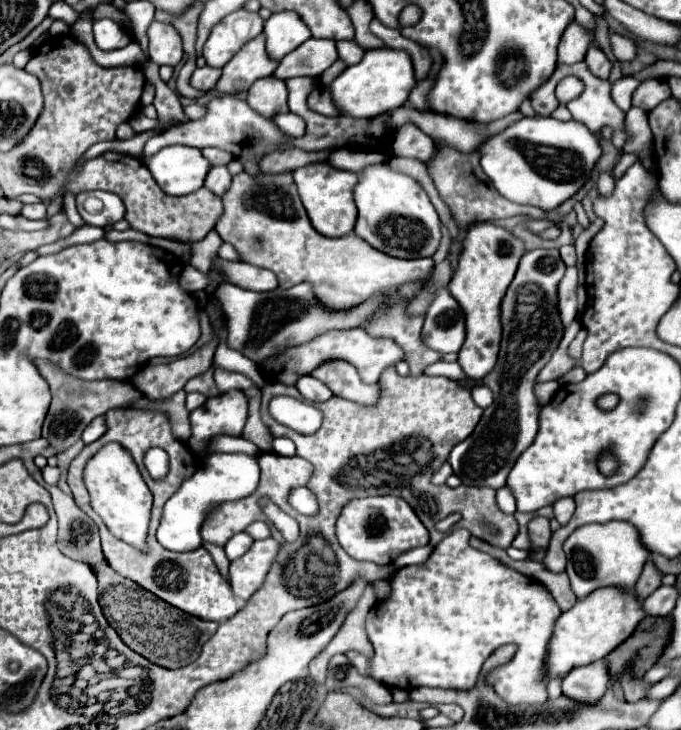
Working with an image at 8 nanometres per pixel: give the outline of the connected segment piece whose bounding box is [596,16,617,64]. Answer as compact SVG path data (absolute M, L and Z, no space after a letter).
M596 16L596 42L608 59L614 64L617 60L611 52L608 41L608 25L602 16Z

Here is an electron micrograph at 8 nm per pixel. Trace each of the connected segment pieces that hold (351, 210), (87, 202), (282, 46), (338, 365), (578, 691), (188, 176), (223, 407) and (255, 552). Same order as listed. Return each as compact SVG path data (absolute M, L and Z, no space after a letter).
M312 163L294 171L294 181L298 185L300 199L308 211L308 217L314 229L326 237L344 237L354 229L356 223L356 205L354 205L354 185L358 183L356 173L340 171L328 163Z
M86 191L76 197L78 213L88 225L110 227L116 221L124 219L126 209L118 195L108 191Z
M282 11L274 13L264 23L264 37L268 57L274 61L282 61L292 49L310 39L310 29L304 25L298 13Z
M330 361L312 371L316 379L326 383L334 395L358 401L362 405L372 405L376 401L378 385L366 385L360 381L356 369L346 361Z
M604 661L572 669L562 679L562 695L578 703L596 705L608 689L608 669Z
M166 147L144 161L160 189L168 195L188 195L204 185L208 159L194 147Z
M228 391L210 397L202 407L190 413L192 437L186 441L190 453L204 457L214 435L240 437L248 417L248 403L242 391Z
M268 537L254 541L252 547L238 559L230 563L230 585L236 597L250 599L250 595L264 583L264 577L278 553L280 545Z

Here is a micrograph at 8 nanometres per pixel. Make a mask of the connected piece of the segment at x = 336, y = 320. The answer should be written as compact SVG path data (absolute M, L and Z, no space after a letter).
M308 283L294 285L290 289L274 289L268 293L256 293L248 289L240 289L236 285L220 285L216 289L216 297L222 303L226 325L228 325L228 347L240 351L256 365L266 361L268 353L278 353L288 345L300 345L314 339L324 329L352 329L358 327L362 317L368 317L374 309L380 307L378 297L370 303L362 303L350 313L334 313L328 315L320 309L320 303L314 299Z

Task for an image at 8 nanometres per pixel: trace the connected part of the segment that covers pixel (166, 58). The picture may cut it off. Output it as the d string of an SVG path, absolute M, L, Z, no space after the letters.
M152 21L148 27L148 39L150 39L150 59L156 65L178 65L184 49L182 49L182 37L180 33L168 25Z

